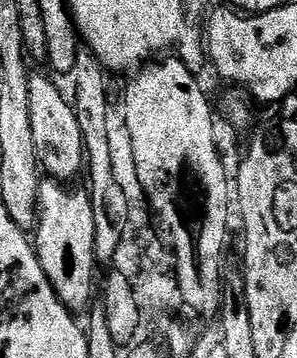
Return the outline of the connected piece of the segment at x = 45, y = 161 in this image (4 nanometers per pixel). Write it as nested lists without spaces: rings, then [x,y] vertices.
[[[31,74],[28,85],[28,105],[32,105],[32,137],[36,140],[36,153],[41,170],[47,176],[59,181],[74,181],[78,174],[83,174],[87,166],[85,139],[81,135],[80,123],[77,121],[75,104],[46,75]]]

